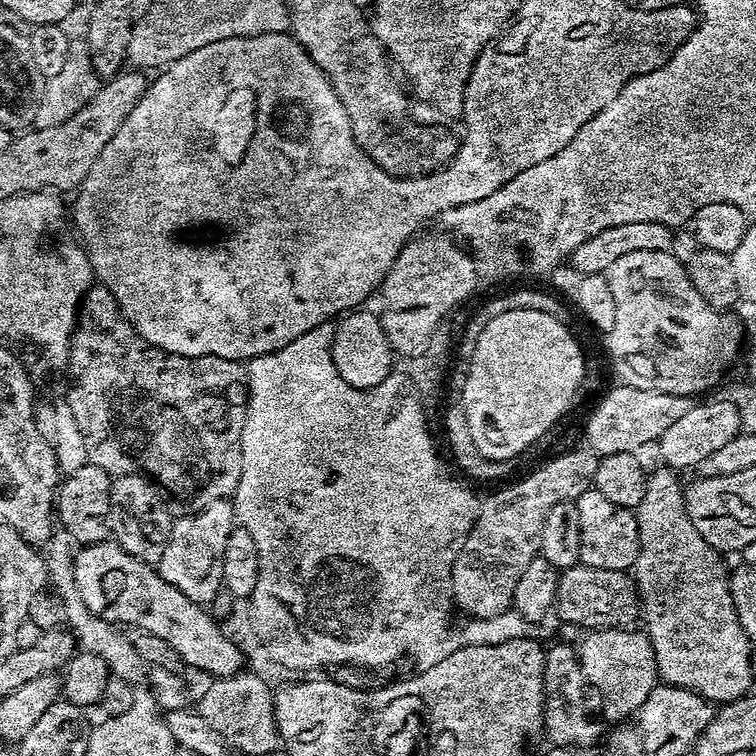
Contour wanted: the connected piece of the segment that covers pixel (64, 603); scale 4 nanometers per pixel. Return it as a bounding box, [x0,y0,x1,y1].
[45,529,142,681]

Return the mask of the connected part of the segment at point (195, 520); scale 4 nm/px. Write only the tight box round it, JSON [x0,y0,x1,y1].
[158,499,234,602]

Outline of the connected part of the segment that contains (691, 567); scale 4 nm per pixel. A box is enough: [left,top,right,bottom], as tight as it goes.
[634,466,753,706]

